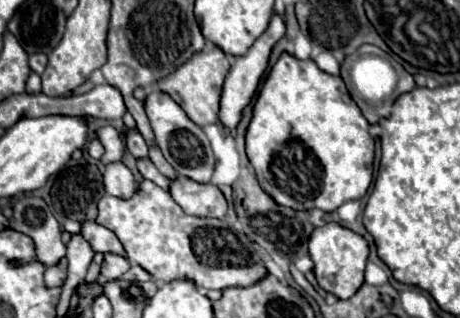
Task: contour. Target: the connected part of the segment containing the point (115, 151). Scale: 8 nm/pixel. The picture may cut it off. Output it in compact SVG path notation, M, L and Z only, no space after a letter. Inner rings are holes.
M101 127L97 133L99 133L99 141L105 147L105 155L101 157L101 163L109 165L109 163L119 161L123 157L123 139L121 139L121 133L115 131L113 127Z

